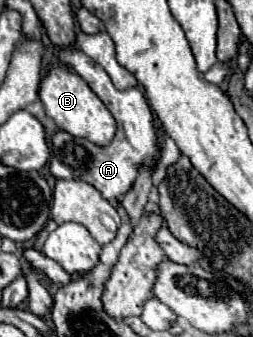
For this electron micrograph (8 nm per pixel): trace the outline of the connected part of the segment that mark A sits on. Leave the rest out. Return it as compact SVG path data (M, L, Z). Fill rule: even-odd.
M72 46L62 48L58 58L62 64L72 68L92 88L92 92L104 102L104 106L108 106L108 110L112 110L112 116L118 122L118 130L116 130L112 144L106 148L90 144L88 140L82 140L82 138L74 138L62 130L54 132L52 134L50 174L56 180L60 180L60 178L84 180L84 182L92 184L108 202L114 204L114 200L122 198L130 190L130 184L134 184L134 180L138 176L138 166L148 164L150 160L160 156L156 150L156 140L154 140L156 126L152 120L152 110L140 88L118 90L112 84L110 76L104 72L104 68L100 68L94 60L90 60L80 48L72 48Z

